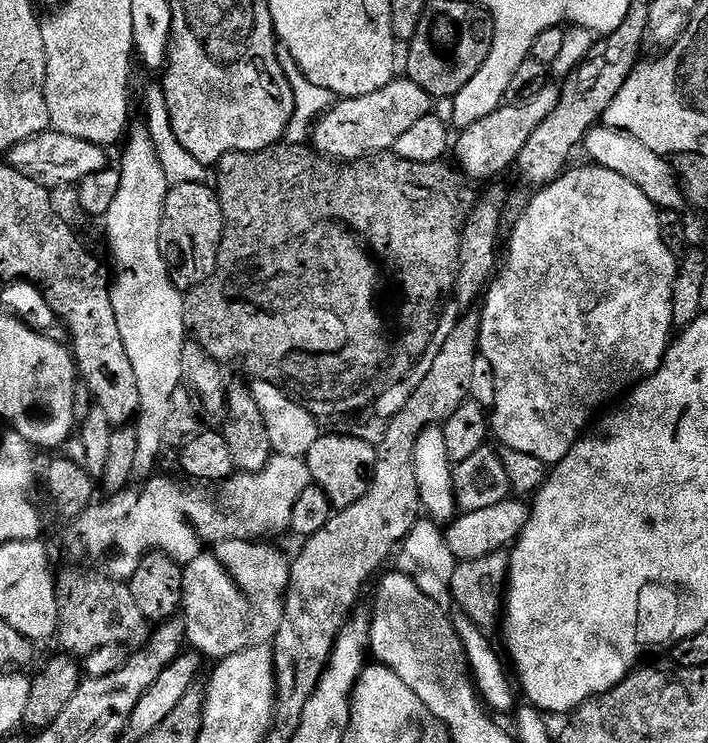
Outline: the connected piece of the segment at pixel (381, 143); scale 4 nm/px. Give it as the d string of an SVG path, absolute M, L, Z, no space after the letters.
M397 78L382 86L382 90L374 90L374 94L337 99L317 120L310 140L317 149L331 154L337 161L359 160L395 149L398 138L402 138L410 126L433 112L434 98L429 92L422 90L418 82Z

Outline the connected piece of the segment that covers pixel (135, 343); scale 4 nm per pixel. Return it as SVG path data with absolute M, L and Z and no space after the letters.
M147 127L134 128L127 133L128 145L124 148L124 157L118 161L120 169L118 194L114 194L114 202L111 203L108 213L102 217L102 224L105 234L108 235L108 248L112 251L112 260L116 263L116 276L114 272L114 279L110 284L112 305L118 318L118 330L122 333L122 342L126 345L126 354L130 354L130 366L134 366L134 374L138 378L140 411L134 422L138 434L134 470L137 477L148 478L157 471L156 459L159 458L160 451L165 451L164 435L170 415L170 402L174 402L174 390L181 387L184 379L182 350L186 343L186 325L184 296L173 280L168 264L162 256L162 250L159 249L159 231L165 228L164 204L168 200L170 183L159 162L155 144Z

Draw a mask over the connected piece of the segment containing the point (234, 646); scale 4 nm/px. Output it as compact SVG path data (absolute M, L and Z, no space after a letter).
M222 540L184 568L184 635L201 657L219 662L276 639L288 595L290 560L264 543Z

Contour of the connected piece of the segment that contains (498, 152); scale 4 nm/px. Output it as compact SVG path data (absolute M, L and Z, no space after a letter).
M549 82L534 98L526 98L519 102L505 102L494 114L474 122L470 127L459 133L460 137L454 140L455 163L461 172L469 178L484 180L487 176L496 176L509 167L515 165L516 159L522 154L522 146L530 142L530 134L550 118L554 106L560 101L560 84Z

